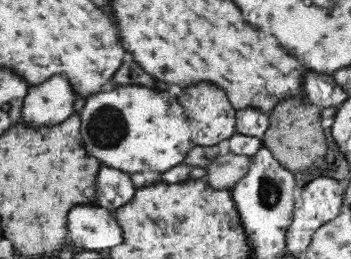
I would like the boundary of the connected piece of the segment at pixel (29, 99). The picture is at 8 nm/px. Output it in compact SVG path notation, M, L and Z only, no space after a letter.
M54 77L38 87L29 86L27 93L19 116L22 127L50 128L66 122L74 114L75 94L62 77Z

